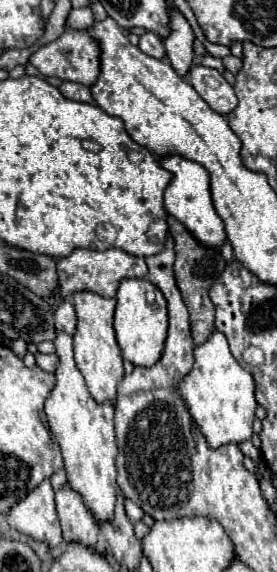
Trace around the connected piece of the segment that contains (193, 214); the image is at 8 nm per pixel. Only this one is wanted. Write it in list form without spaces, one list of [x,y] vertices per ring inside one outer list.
[[[166,155],[160,157],[160,165],[172,173],[172,181],[168,183],[164,191],[164,209],[174,215],[186,229],[192,229],[204,245],[216,245],[220,247],[222,241],[226,239],[224,233],[224,223],[220,221],[214,205],[212,205],[212,195],[210,195],[210,177],[208,171],[190,159],[184,159],[182,155]]]

